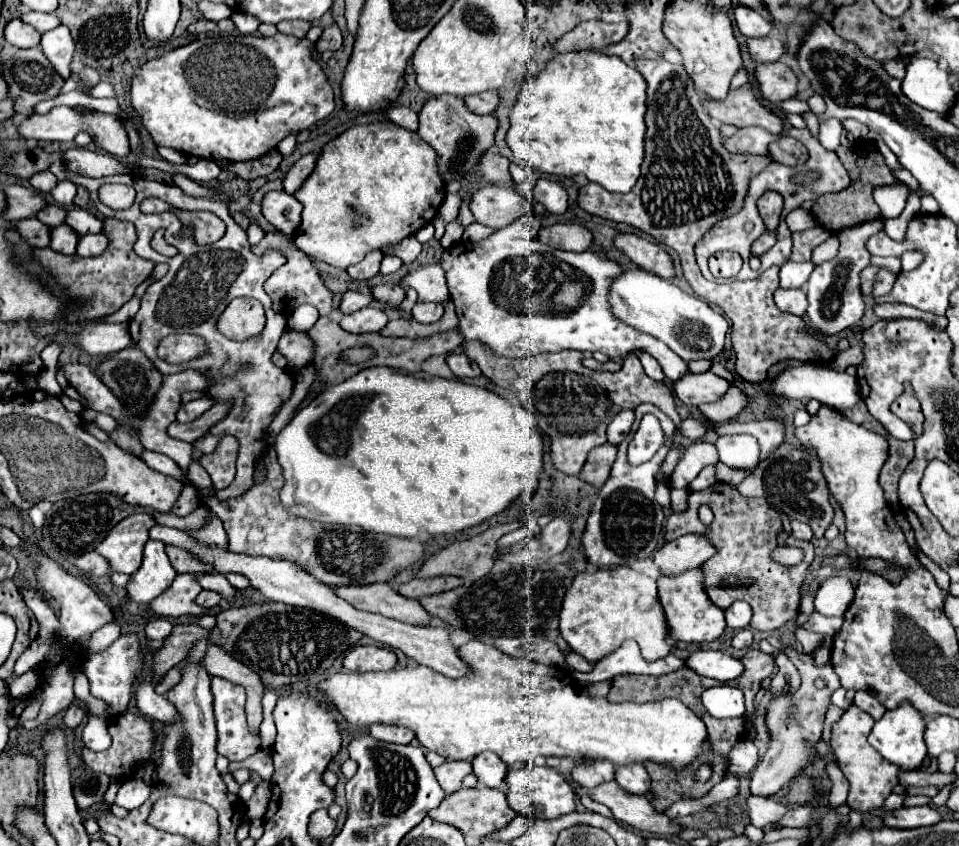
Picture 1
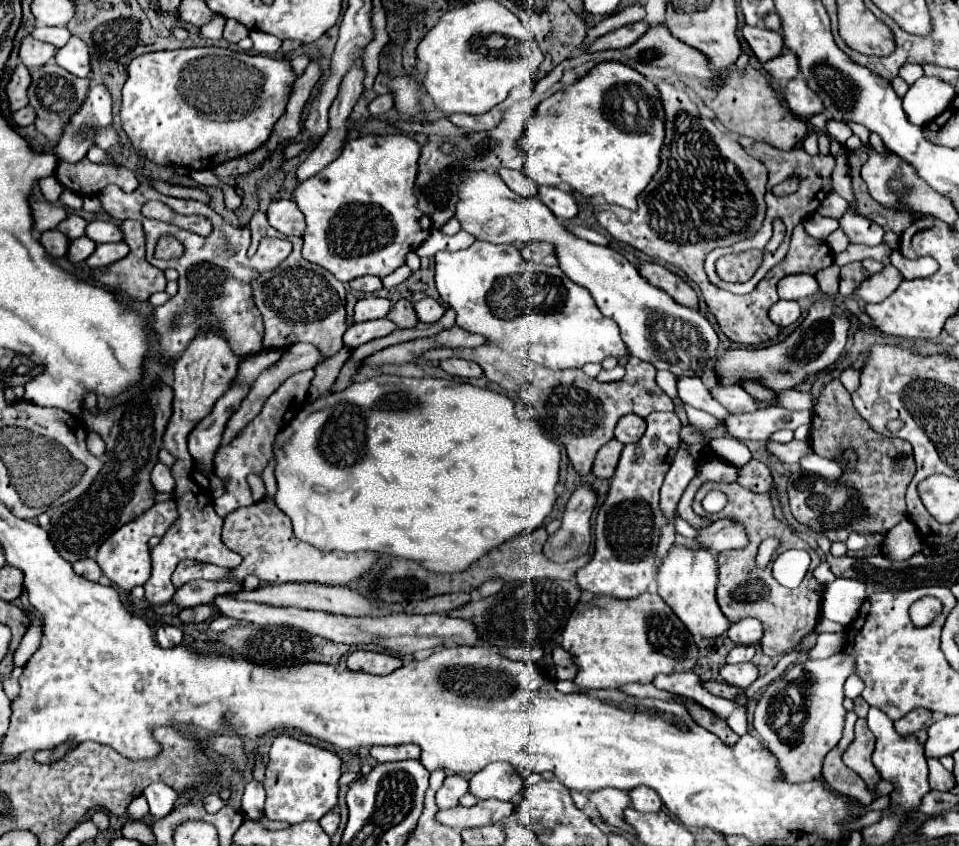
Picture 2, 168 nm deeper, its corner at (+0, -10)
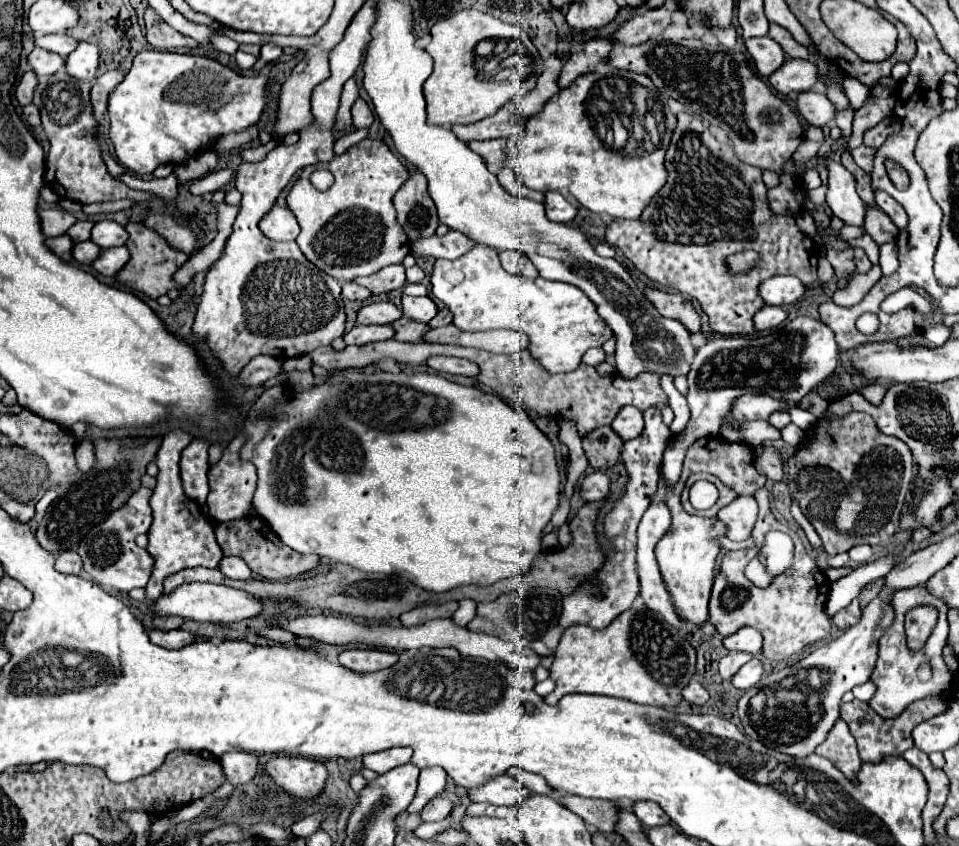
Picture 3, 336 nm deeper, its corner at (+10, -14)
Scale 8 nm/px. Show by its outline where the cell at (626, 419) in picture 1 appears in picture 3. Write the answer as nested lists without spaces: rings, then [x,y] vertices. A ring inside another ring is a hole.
[[[632,405],[622,407],[620,413],[616,415],[612,427],[614,427],[614,431],[616,431],[624,441],[634,439],[634,437],[644,429],[642,411],[640,411],[638,407],[632,407]]]

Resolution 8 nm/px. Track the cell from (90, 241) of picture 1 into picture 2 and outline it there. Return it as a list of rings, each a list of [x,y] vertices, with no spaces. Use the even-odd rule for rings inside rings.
[[[104,243],[104,245],[96,245],[94,253],[84,261],[88,267],[98,269],[104,265],[110,265],[118,259],[122,259],[124,255],[128,255],[128,245],[126,243]]]

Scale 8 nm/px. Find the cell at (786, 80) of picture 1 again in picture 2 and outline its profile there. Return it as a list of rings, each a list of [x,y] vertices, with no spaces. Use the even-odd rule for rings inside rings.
[[[800,77],[786,81],[782,87],[782,93],[784,93],[786,105],[796,117],[810,117],[824,109],[820,97]]]

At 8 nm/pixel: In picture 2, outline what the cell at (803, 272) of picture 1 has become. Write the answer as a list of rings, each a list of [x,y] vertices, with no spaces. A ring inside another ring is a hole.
[[[788,275],[778,283],[778,297],[780,299],[802,299],[802,297],[812,297],[818,291],[818,283],[814,275]]]

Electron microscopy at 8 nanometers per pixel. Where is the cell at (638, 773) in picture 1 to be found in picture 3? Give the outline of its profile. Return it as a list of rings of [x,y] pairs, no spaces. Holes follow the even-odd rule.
[[[638,801],[632,805],[632,811],[646,827],[660,827],[672,823],[670,817],[662,811],[662,807],[658,807],[658,803],[652,801]]]

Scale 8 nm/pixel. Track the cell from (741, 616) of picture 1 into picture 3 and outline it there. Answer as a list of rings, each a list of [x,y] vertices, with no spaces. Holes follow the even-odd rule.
[[[744,627],[744,629],[738,629],[734,635],[726,637],[724,647],[728,651],[746,651],[756,655],[762,651],[762,635],[752,627]]]

